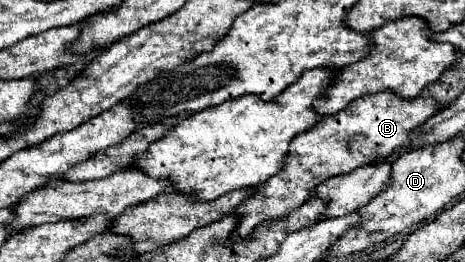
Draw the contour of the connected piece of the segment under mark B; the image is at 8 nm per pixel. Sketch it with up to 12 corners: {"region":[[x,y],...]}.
{"region":[[375,92],[293,140],[235,238],[405,148],[441,104]]}

